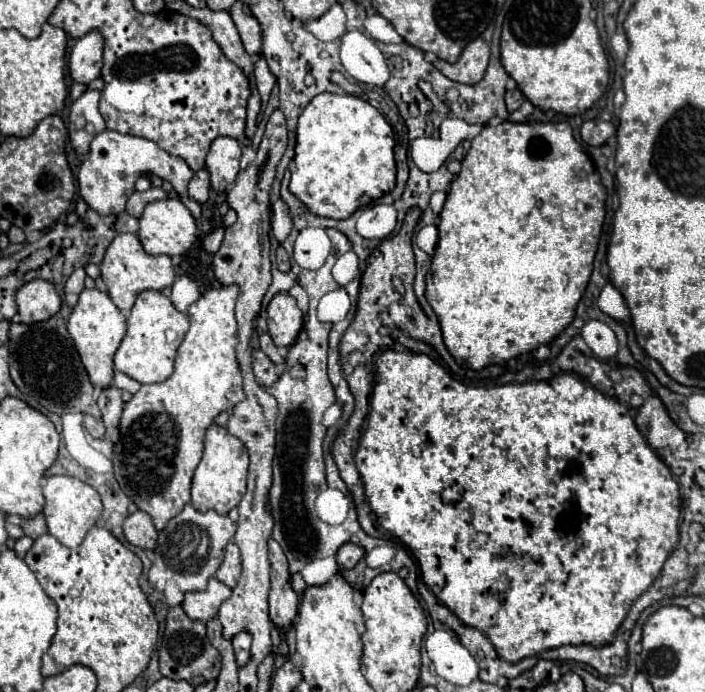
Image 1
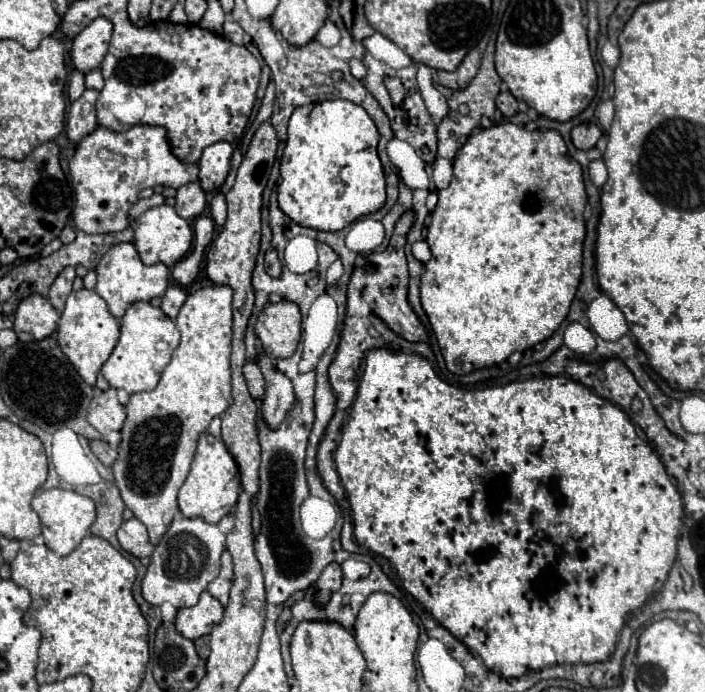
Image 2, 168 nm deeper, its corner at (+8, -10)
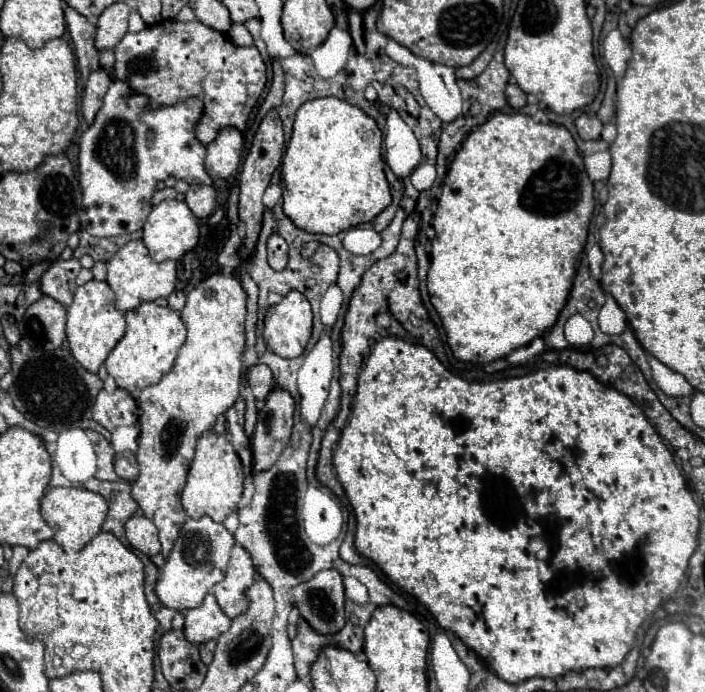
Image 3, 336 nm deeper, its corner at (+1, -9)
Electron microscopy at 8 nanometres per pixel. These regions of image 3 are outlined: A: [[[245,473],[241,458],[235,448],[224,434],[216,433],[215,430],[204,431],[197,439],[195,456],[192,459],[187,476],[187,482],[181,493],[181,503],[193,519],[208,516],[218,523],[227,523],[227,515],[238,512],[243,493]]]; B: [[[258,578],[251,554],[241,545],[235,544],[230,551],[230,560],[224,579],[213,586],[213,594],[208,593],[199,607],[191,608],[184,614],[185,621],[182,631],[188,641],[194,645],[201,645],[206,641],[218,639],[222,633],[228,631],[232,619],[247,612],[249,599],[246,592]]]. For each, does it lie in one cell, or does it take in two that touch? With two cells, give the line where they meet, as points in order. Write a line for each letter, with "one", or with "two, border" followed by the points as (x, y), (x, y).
A: one
B: two, border (211, 594), (215, 597), (218, 606), (231, 619)

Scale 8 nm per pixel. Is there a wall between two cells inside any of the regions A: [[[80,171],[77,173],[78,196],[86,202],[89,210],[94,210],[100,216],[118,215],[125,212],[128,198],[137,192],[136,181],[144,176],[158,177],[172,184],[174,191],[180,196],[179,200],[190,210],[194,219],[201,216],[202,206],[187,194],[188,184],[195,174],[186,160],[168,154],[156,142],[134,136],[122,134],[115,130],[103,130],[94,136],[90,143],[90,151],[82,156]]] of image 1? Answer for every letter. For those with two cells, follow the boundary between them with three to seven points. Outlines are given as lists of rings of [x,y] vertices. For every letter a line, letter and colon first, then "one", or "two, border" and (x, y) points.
A: one

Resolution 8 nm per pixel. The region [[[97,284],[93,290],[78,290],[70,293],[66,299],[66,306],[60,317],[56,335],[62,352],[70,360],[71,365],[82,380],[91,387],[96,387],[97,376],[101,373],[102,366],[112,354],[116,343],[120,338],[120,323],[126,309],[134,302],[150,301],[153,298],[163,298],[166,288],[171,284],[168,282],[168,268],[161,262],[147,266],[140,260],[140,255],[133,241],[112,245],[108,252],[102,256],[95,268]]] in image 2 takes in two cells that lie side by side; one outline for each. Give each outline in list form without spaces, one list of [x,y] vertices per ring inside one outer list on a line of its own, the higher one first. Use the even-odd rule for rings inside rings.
[[[133,241],[112,245],[98,261],[95,271],[97,284],[93,290],[105,300],[110,314],[119,321],[131,304],[163,298],[171,284],[168,282],[168,268],[161,262],[151,266],[142,263]]]
[[[86,288],[71,292],[66,299],[56,335],[62,352],[82,380],[89,386],[96,387],[97,376],[120,338],[119,320],[110,314],[105,300],[94,290]]]

